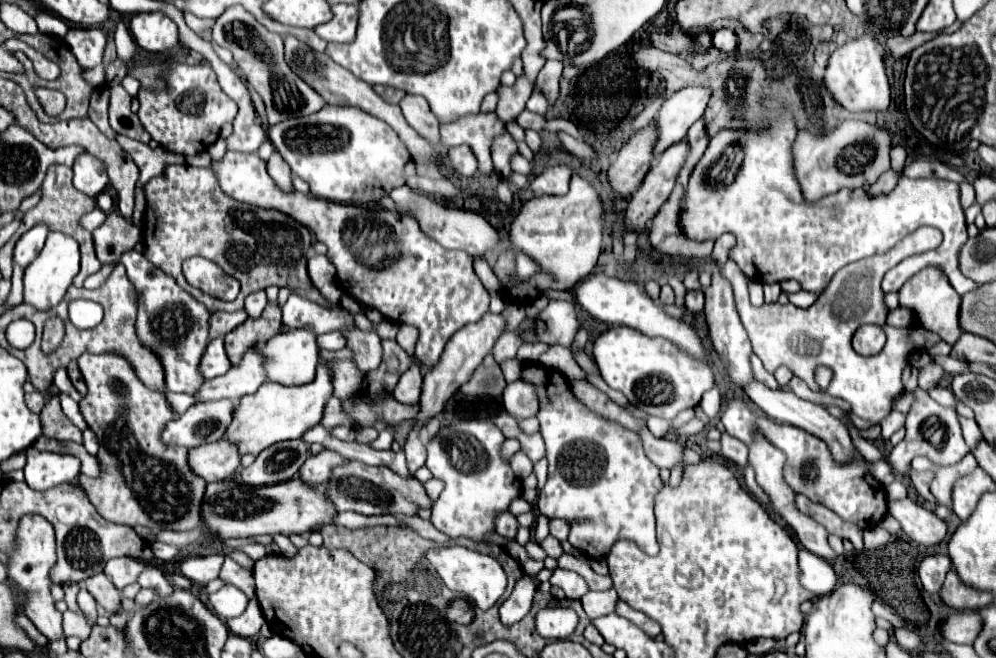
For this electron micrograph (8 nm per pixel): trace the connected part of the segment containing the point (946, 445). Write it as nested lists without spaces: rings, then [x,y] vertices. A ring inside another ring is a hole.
[[[922,389],[916,391],[916,399],[912,403],[912,409],[908,411],[908,417],[906,417],[906,437],[902,443],[898,443],[892,453],[890,453],[890,459],[888,463],[902,475],[910,475],[918,495],[922,495],[928,503],[936,503],[936,499],[930,495],[930,481],[932,481],[932,473],[912,473],[910,469],[910,461],[916,457],[916,455],[924,455],[928,457],[934,465],[956,465],[958,461],[962,461],[962,457],[966,457],[970,453],[970,447],[964,443],[964,437],[960,433],[960,425],[958,425],[958,419],[956,419],[956,413],[952,409],[946,409],[946,407],[940,407],[934,399],[930,399],[930,395]],[[940,435],[940,441],[942,441],[942,449],[938,449],[938,443],[930,443],[932,437]]]

